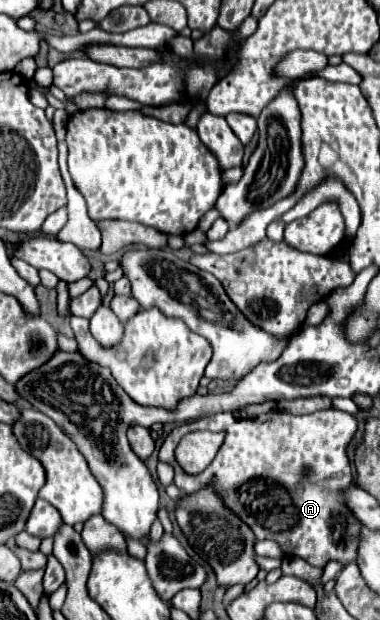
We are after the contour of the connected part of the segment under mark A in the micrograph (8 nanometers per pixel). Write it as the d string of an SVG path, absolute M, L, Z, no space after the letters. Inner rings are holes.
M324 409L310 415L288 415L282 411L272 411L256 419L234 419L232 413L221 412L176 427L162 443L158 459L168 465L174 465L174 473L176 473L174 485L182 489L186 495L194 495L206 485L212 485L216 493L224 499L224 505L232 509L236 517L252 529L258 541L266 541L266 539L276 541L280 543L280 549L284 555L302 557L310 565L324 567L330 559L338 559L340 563L350 563L352 555L356 555L356 547L352 547L352 531L356 531L360 523L352 519L344 503L336 499L336 495L340 495L344 487L350 487L354 479L350 461L346 455L346 445L350 443L354 433L356 433L356 419L348 413L334 411L334 409ZM198 429L224 431L226 433L224 443L216 459L210 463L210 467L206 467L206 471L202 471L200 475L186 475L180 469L180 465L172 463L174 449L186 433L192 433ZM306 469L310 469L308 475L304 475Z

